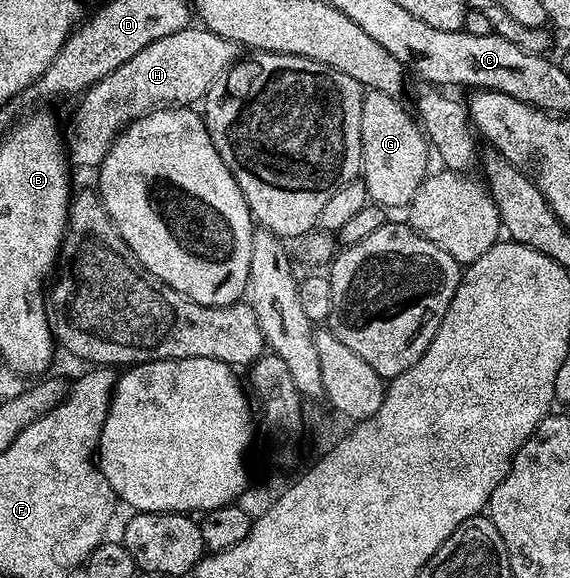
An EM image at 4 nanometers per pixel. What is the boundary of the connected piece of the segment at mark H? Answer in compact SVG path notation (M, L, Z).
M190 25L187 30L180 30L171 36L163 36L163 40L155 40L143 48L127 64L115 68L107 76L103 76L94 86L89 87L80 95L77 107L69 118L69 127L63 130L63 141L67 147L67 158L74 167L93 166L100 167L101 161L107 156L111 144L118 134L133 121L134 118L142 118L154 108L168 106L170 104L193 104L193 101L204 99L205 94L215 84L217 78L222 77L225 71L238 61L239 46L236 42L227 40L215 32L206 30L200 25Z

